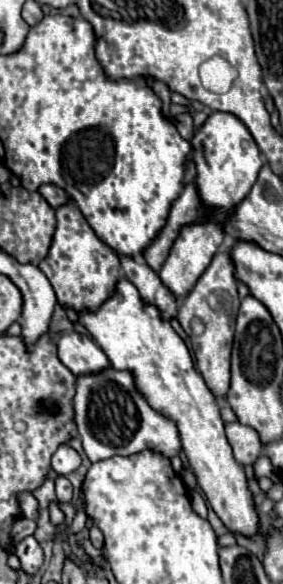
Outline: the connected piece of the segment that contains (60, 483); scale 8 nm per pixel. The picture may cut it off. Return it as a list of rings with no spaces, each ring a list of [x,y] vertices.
[[[57,476],[57,478],[55,478],[55,494],[57,494],[57,500],[59,500],[61,504],[71,502],[73,488],[71,488],[71,482],[69,482],[65,476]]]

